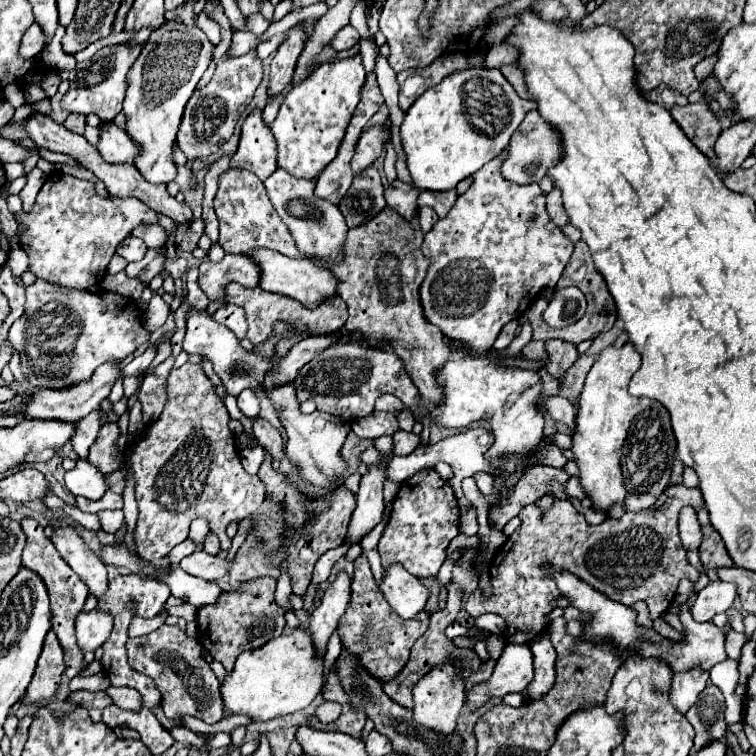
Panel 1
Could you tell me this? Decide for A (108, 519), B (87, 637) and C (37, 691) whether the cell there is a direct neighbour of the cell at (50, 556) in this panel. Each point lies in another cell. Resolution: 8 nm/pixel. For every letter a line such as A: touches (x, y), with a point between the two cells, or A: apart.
A: apart
B: touches (74, 633)
C: touches (61, 648)

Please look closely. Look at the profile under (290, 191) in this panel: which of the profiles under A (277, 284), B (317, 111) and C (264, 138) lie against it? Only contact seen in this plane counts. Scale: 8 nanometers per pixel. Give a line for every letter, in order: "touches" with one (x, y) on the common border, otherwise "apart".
A: touches (316, 262)
B: touches (293, 174)
C: touches (270, 174)

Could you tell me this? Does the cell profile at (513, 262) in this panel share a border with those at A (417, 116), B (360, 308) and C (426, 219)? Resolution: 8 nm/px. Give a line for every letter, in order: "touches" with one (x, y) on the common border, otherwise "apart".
A: touches (488, 162)
B: touches (419, 291)
C: touches (432, 226)

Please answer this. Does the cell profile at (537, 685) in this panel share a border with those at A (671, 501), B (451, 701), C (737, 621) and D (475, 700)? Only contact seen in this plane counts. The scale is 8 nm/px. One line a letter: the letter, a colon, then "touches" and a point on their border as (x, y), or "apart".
A: touches (537, 636)
B: apart
C: apart
D: touches (534, 667)

